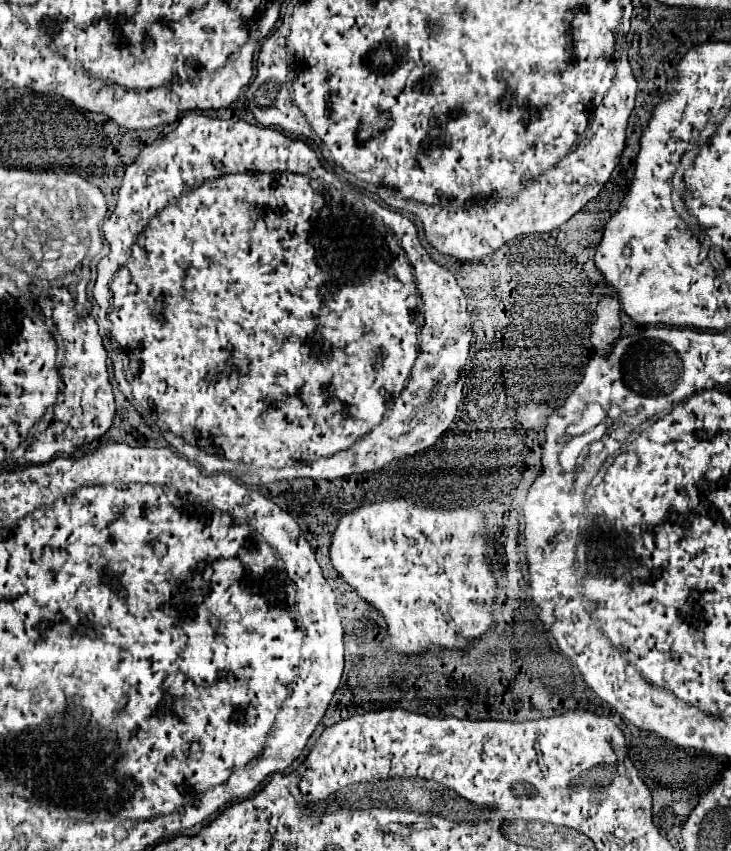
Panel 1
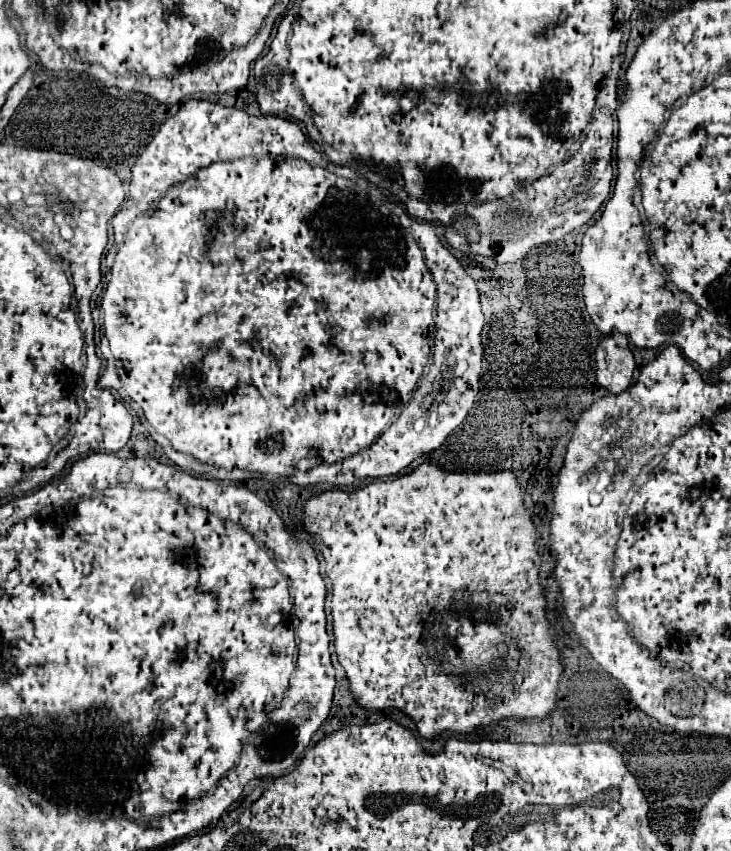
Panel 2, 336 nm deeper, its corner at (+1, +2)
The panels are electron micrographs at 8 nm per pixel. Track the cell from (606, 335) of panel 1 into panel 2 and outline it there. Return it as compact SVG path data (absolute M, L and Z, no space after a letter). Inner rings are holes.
M613 332L599 344L595 352L597 360L597 386L605 388L609 394L625 392L631 386L635 360L629 350L627 336Z

